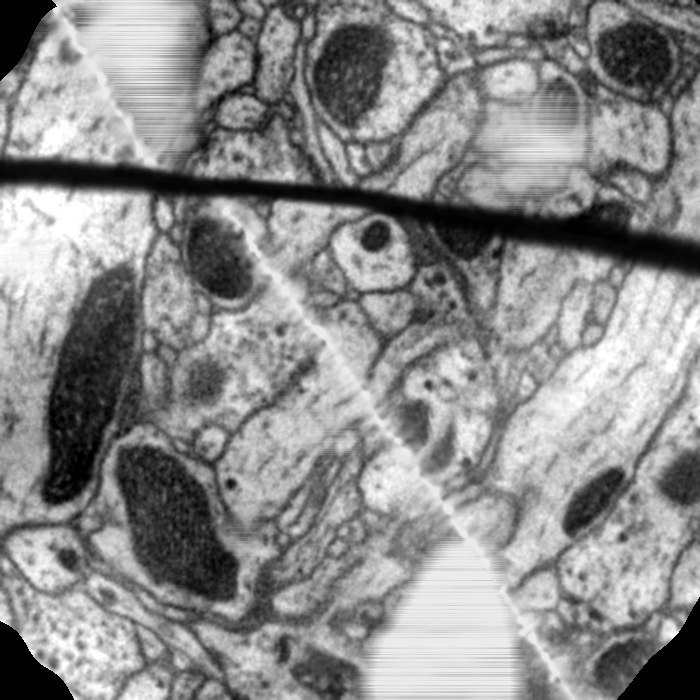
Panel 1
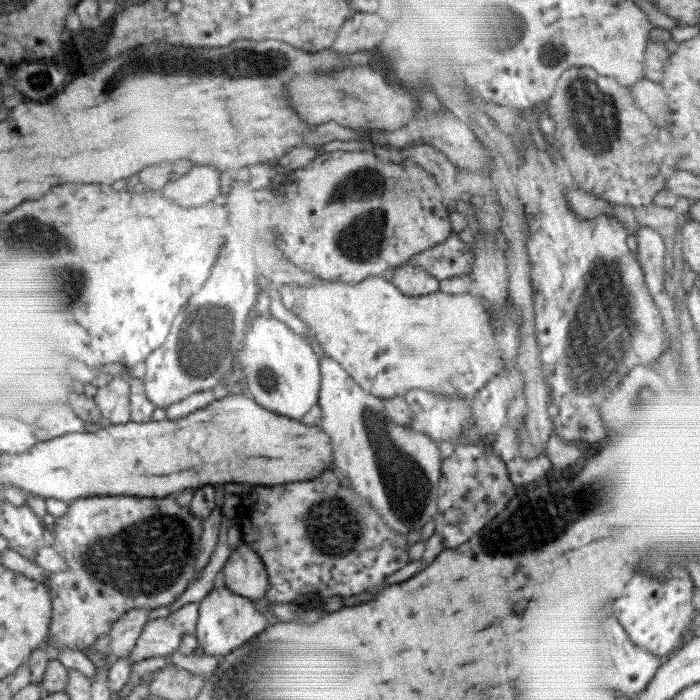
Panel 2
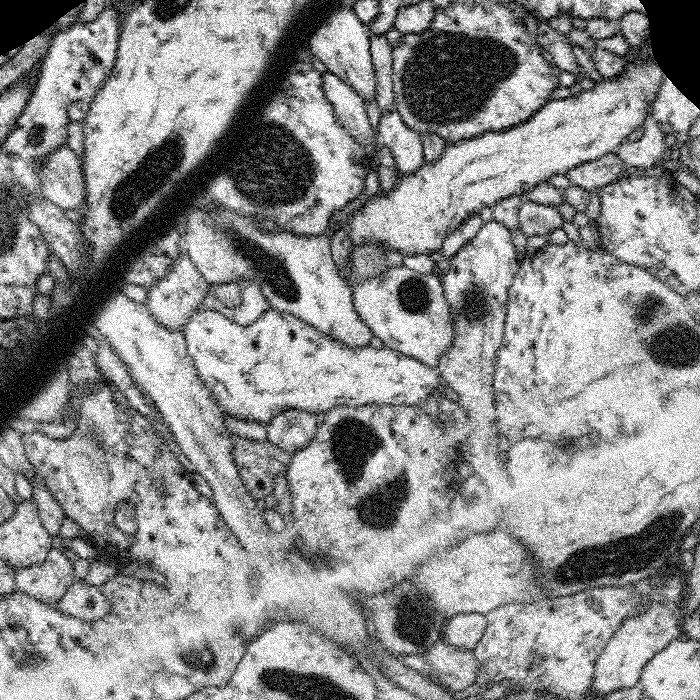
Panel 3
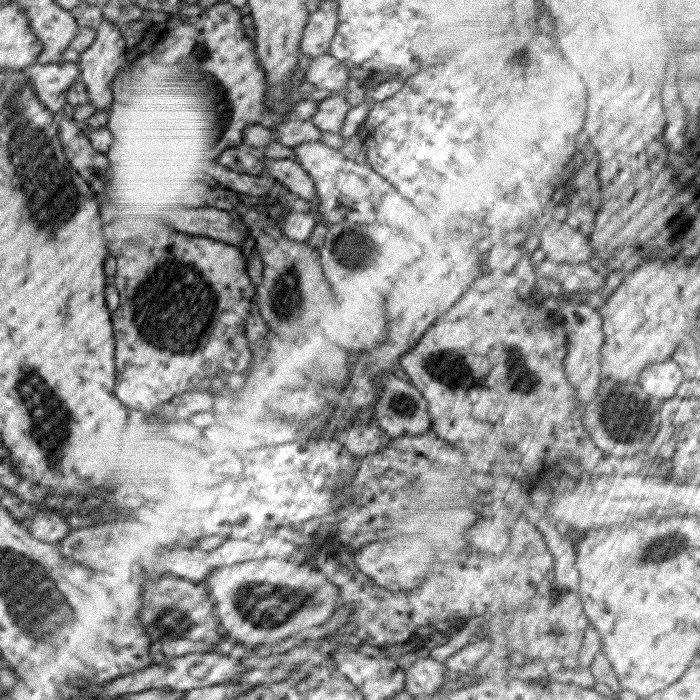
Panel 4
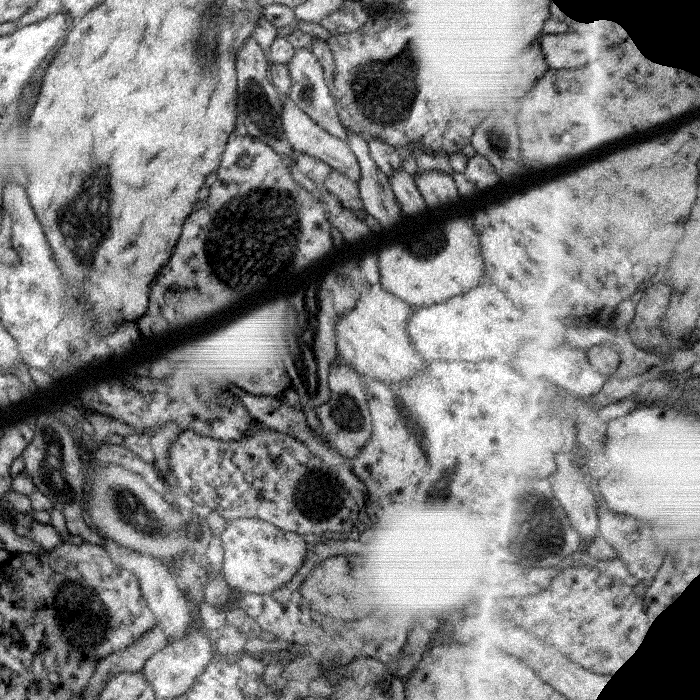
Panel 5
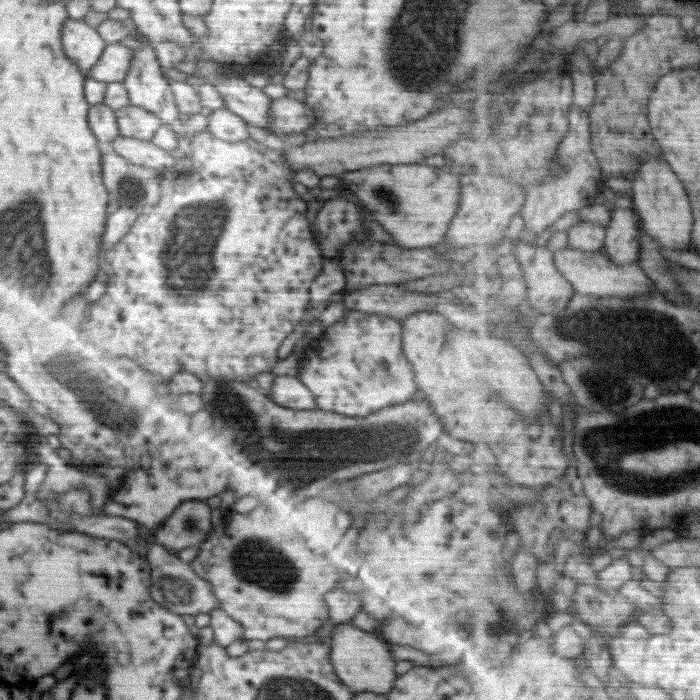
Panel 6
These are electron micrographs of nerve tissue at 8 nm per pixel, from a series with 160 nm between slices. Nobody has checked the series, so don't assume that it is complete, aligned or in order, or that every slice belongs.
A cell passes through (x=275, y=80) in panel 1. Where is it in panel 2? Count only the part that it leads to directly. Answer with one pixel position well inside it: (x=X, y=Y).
(x=162, y=636)

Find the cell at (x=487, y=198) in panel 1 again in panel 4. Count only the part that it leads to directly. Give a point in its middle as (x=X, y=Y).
(x=331, y=114)

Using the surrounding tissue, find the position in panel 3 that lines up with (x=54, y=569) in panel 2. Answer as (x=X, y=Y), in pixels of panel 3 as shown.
(x=526, y=34)

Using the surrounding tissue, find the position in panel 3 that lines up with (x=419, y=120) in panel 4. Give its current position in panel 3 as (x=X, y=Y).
(x=579, y=295)

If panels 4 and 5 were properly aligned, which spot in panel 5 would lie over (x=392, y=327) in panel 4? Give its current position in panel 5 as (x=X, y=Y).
(x=379, y=347)

